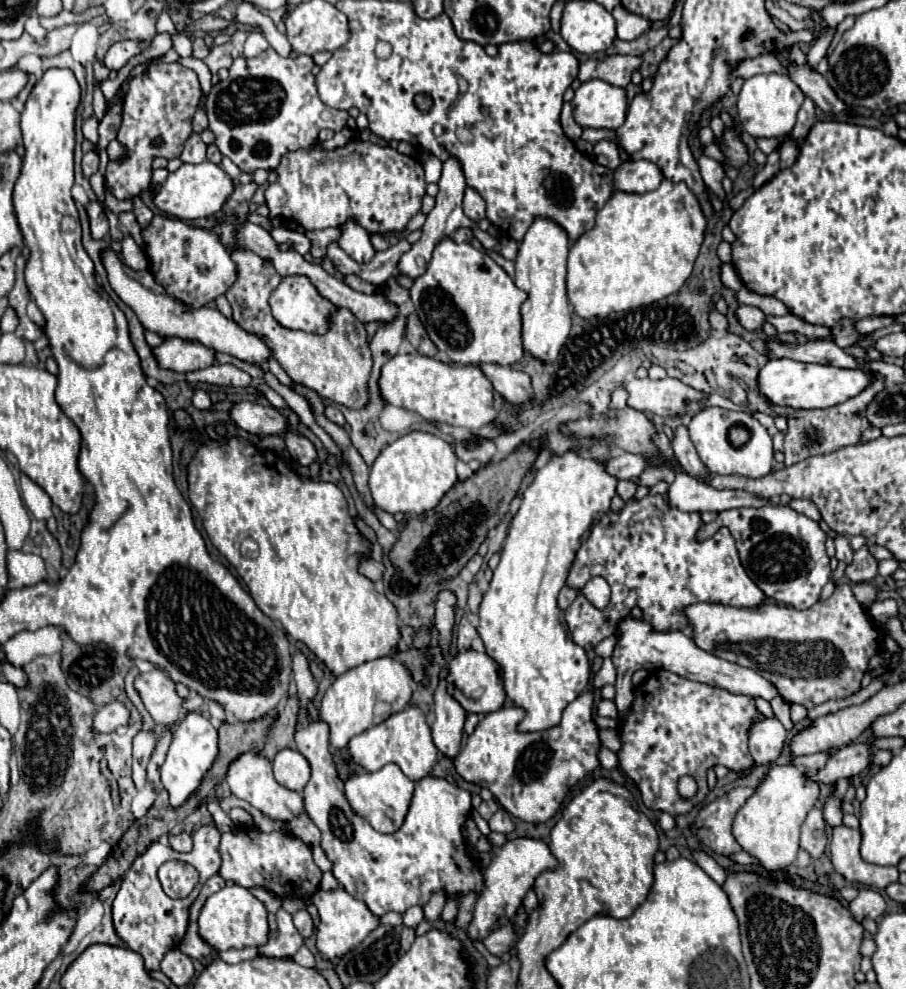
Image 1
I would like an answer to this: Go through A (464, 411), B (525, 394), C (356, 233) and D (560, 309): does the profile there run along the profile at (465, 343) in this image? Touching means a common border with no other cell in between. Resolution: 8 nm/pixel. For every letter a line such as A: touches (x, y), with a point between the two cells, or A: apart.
A: touches (457, 363)
B: touches (495, 364)
C: apart
D: touches (520, 312)

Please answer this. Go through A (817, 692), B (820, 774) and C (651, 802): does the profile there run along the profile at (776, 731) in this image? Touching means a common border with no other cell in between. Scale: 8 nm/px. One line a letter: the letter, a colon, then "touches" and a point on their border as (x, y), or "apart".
A: apart
B: apart
C: touches (748, 738)

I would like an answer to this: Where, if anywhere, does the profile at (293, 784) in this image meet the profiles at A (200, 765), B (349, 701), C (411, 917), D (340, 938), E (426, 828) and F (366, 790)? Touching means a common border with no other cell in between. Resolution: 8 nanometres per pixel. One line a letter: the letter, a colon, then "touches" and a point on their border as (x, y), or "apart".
A: apart
B: apart
C: apart
D: apart
E: touches (309, 766)
F: apart

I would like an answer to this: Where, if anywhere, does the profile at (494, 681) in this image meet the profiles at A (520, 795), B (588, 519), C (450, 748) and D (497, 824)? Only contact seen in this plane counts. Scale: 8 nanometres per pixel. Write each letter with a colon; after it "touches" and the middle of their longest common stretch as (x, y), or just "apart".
A: touches (494, 710)
B: touches (500, 674)
C: touches (451, 693)
D: apart

